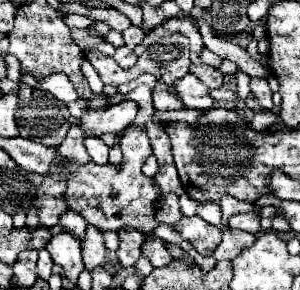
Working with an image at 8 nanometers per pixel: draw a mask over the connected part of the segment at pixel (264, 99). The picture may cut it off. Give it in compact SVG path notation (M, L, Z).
M252 78L250 80L250 92L256 96L258 100L258 106L270 110L274 104L272 104L272 92L268 88L268 82L266 78Z

